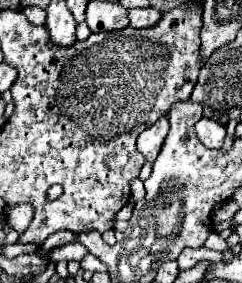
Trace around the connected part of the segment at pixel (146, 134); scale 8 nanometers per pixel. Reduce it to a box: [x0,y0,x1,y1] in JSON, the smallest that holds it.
[138,116,168,164]

